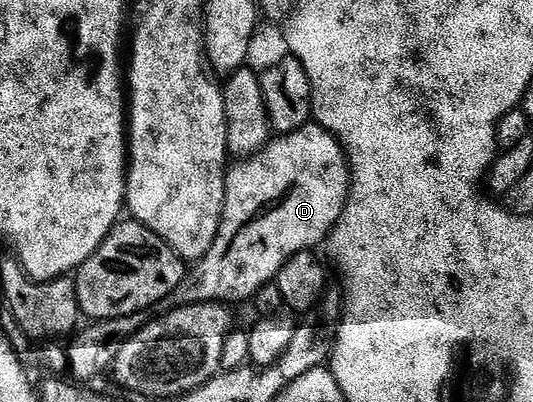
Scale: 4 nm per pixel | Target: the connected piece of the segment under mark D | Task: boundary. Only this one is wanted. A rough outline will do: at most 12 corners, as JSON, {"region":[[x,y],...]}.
{"region":[[314,122],[225,175],[195,302],[250,301],[341,218],[351,169]]}

